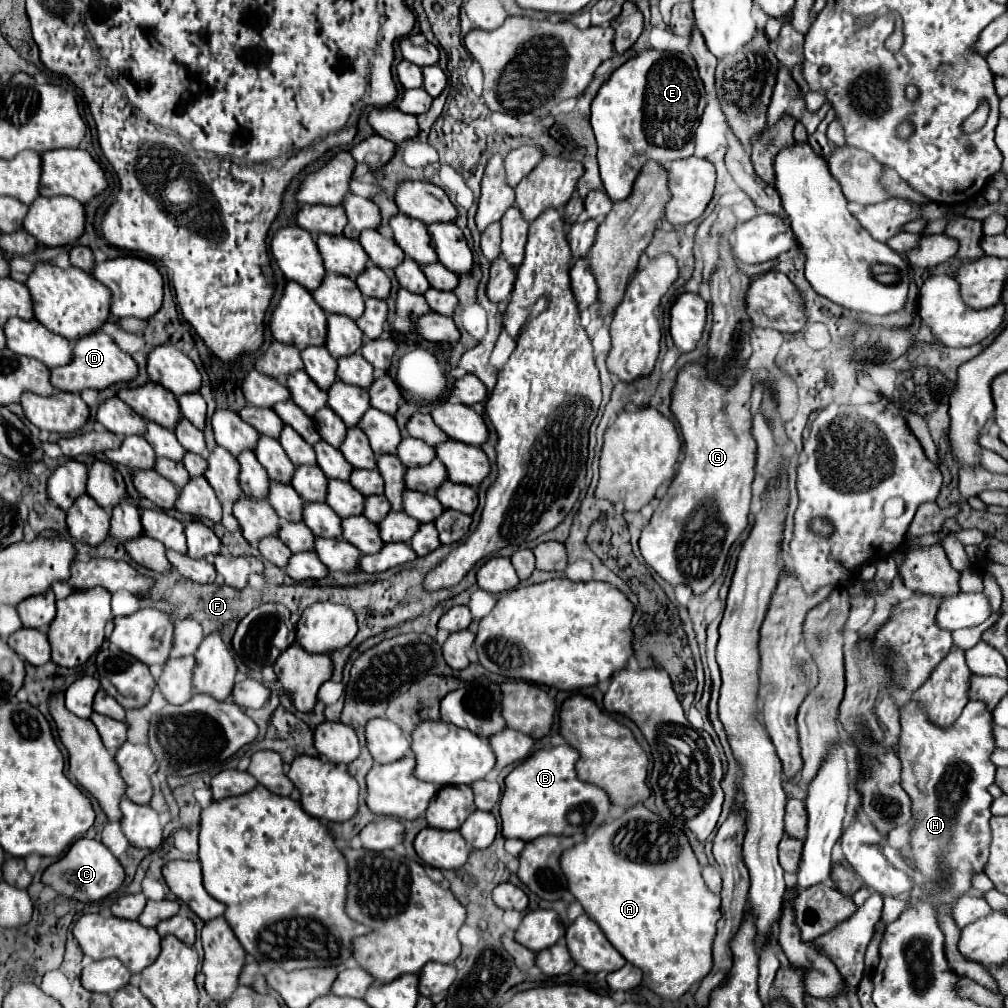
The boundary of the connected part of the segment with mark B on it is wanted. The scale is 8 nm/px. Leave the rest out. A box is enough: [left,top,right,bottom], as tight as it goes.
[499,744,611,842]

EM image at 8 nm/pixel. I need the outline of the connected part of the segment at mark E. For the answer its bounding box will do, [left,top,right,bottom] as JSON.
[591,50,705,200]

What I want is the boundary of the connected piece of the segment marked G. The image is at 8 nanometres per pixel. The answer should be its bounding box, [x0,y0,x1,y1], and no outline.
[639,358,757,594]

